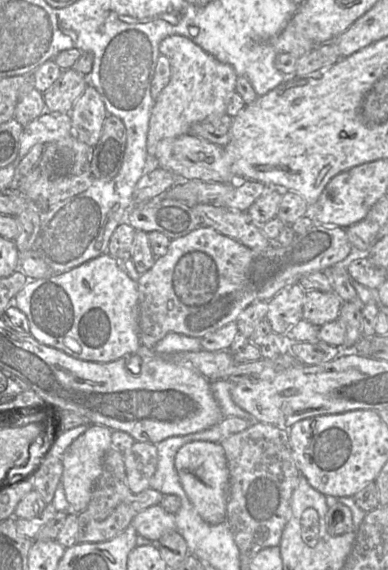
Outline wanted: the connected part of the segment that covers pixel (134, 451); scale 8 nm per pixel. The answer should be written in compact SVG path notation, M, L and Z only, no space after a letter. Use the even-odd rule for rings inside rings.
M135 441L123 452L123 458L129 489L138 494L150 488L150 480L158 464L156 445Z

